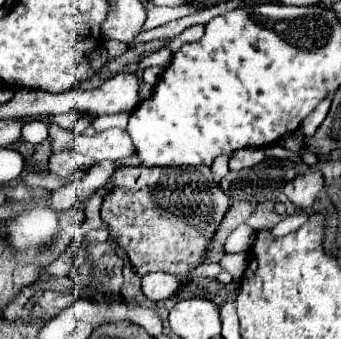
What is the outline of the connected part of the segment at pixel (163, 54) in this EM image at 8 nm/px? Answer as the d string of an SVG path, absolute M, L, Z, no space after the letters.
M162 47L162 49L158 49L156 53L152 53L152 55L148 55L140 65L138 65L138 71L136 71L136 75L138 77L142 77L142 71L146 69L146 67L150 66L163 66L167 67L172 59L172 51L168 49L168 47Z

